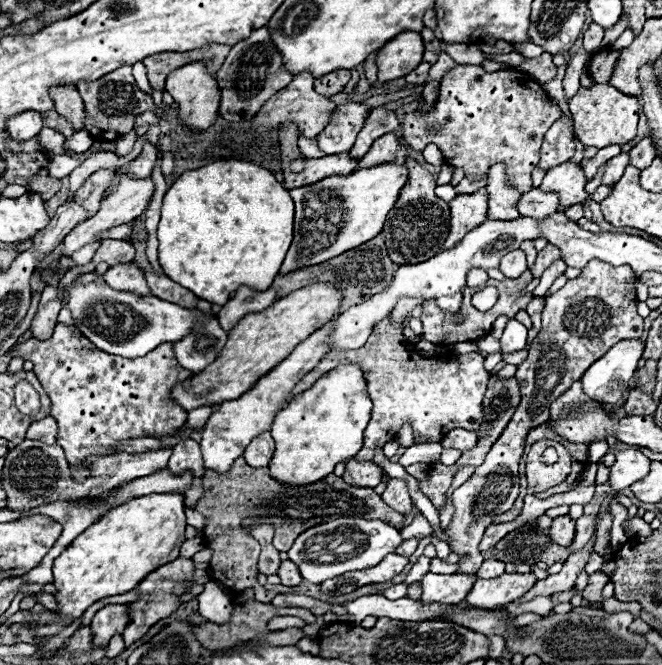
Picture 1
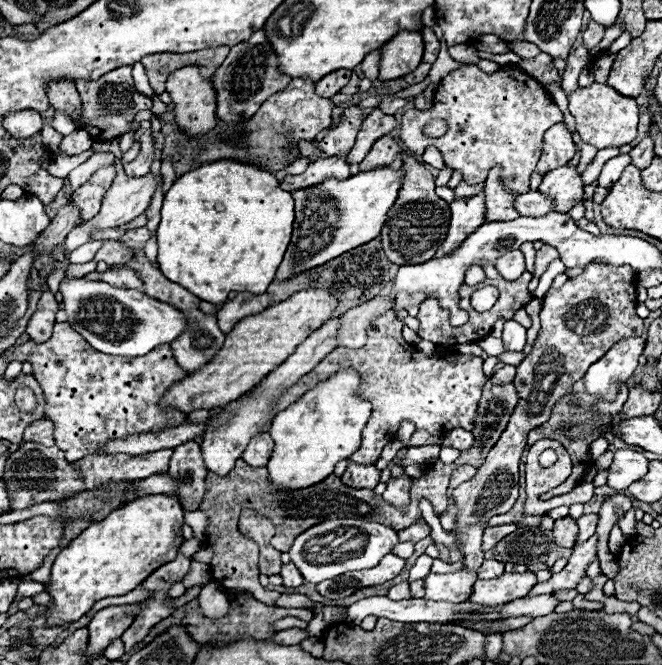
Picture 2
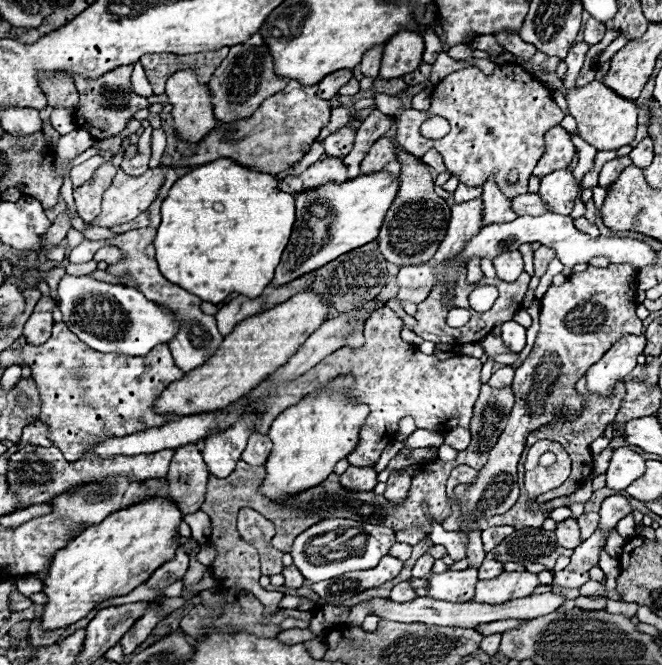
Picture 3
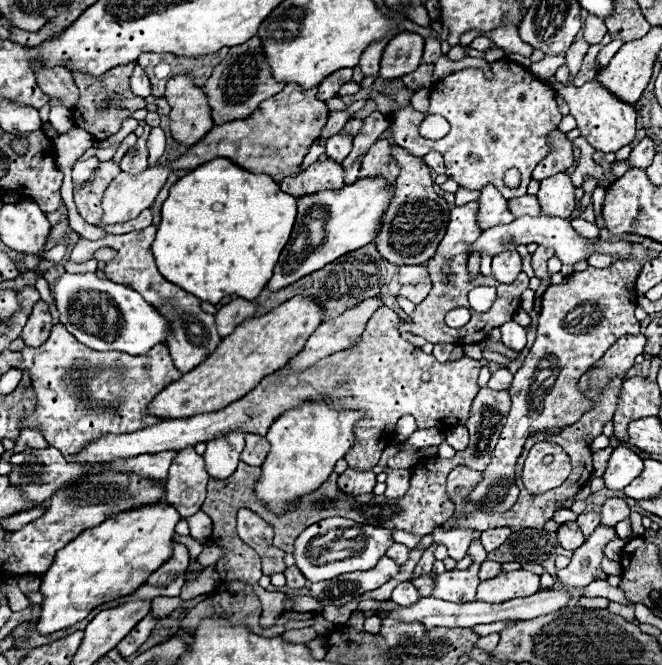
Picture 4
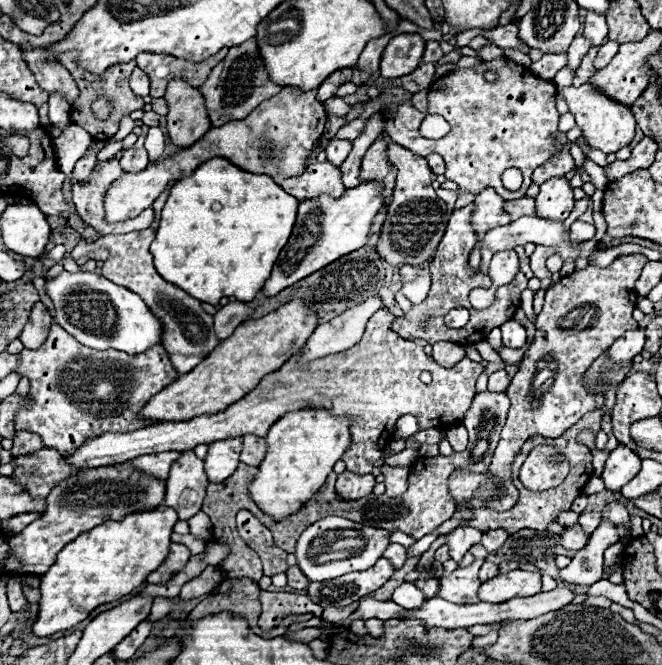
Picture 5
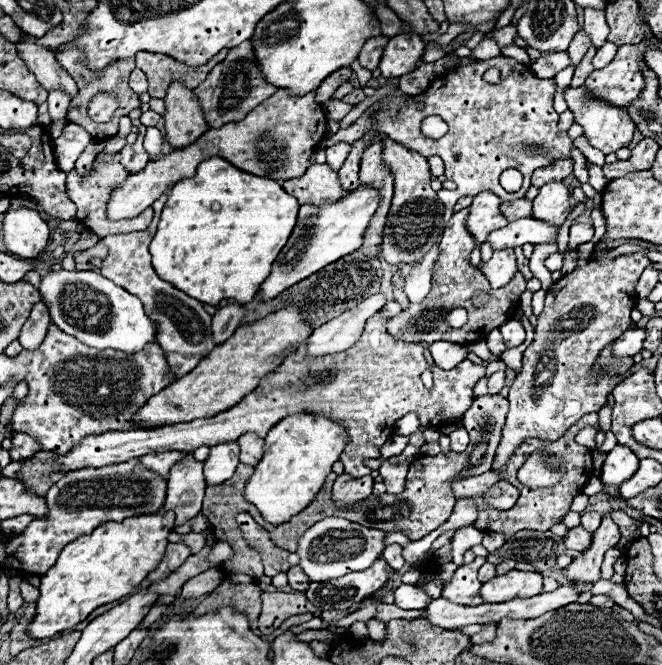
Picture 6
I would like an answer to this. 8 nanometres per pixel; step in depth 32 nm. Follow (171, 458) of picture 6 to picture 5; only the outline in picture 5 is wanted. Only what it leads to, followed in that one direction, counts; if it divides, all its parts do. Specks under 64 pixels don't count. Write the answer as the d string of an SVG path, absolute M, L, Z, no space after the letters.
M160 452L160 454L144 454L144 456L138 456L134 460L128 460L128 464L134 468L134 470L140 470L140 472L146 472L146 474L152 474L160 480L166 480L168 478L168 470L172 466L172 462L178 458L180 452Z

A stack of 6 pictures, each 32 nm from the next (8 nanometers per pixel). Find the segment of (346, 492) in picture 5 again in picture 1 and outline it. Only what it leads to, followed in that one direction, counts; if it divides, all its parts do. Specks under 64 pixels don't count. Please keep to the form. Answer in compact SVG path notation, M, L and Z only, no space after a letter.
M348 460L342 480L350 482L354 486L370 486L370 488L374 488L376 484L382 482L382 474L384 474L384 470L374 462Z

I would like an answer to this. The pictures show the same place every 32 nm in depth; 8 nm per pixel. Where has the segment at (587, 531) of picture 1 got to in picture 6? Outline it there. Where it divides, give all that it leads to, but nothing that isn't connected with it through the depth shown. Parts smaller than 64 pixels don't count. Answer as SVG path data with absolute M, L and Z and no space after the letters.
M586 512L580 516L580 526L584 526L588 532L594 532L600 526L602 514L600 512Z

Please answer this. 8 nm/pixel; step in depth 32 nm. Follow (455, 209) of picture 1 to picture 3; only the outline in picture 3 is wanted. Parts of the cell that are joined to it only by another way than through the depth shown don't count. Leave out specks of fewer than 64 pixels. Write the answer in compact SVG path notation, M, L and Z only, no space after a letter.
M474 198L462 204L452 204L452 218L446 238L430 262L442 262L442 258L454 258L462 246L478 234L482 228L482 198Z

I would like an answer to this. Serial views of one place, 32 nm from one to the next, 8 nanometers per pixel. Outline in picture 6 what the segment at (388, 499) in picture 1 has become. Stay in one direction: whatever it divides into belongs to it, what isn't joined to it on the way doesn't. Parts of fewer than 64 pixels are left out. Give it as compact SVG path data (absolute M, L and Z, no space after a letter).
M384 460L380 466L380 476L384 478L382 482L386 484L388 494L400 494L404 490L407 474L408 464L390 464Z

